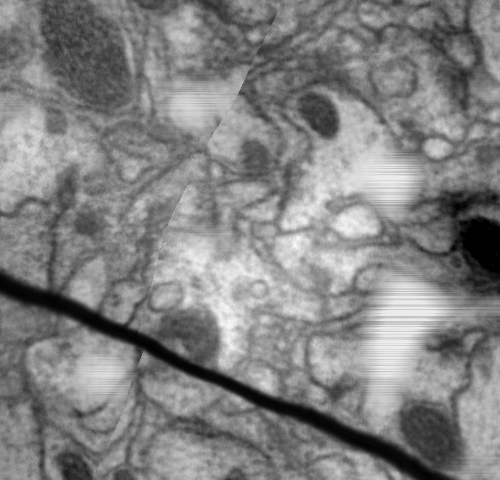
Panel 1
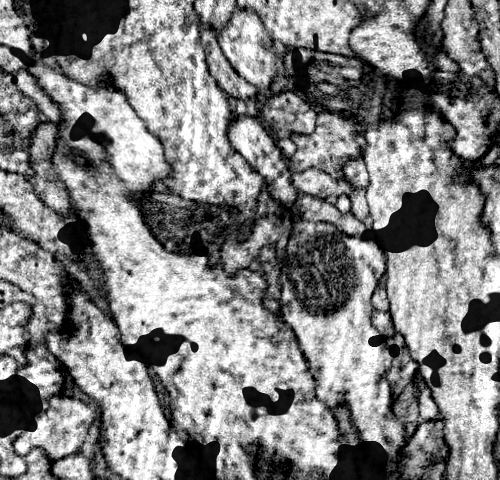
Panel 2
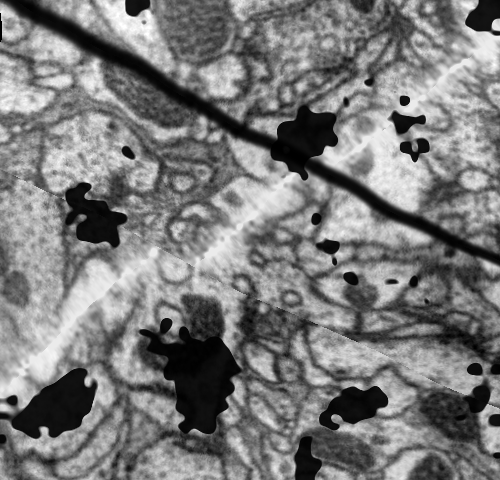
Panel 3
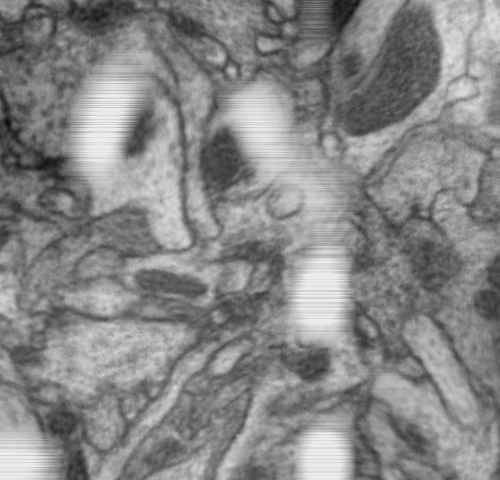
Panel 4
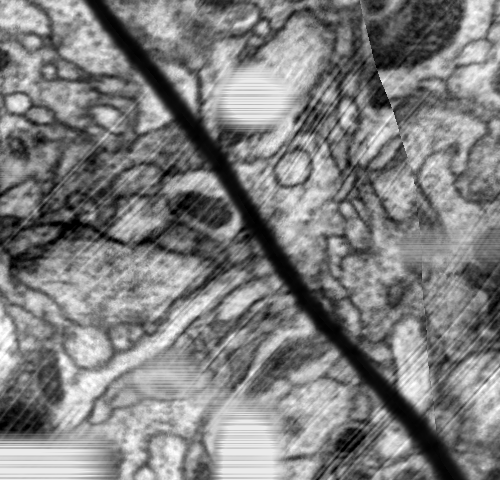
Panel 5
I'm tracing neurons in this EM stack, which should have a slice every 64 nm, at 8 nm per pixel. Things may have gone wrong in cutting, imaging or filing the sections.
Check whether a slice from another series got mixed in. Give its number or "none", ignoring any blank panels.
2

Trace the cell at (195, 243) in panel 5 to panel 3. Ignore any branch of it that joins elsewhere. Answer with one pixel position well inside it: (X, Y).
(375, 322)

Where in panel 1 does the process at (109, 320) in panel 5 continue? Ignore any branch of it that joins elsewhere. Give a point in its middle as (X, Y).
(338, 361)

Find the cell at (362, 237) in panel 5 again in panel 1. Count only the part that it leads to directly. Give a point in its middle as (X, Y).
(136, 215)

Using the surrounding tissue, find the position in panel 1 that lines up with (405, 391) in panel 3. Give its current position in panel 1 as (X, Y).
(390, 407)

